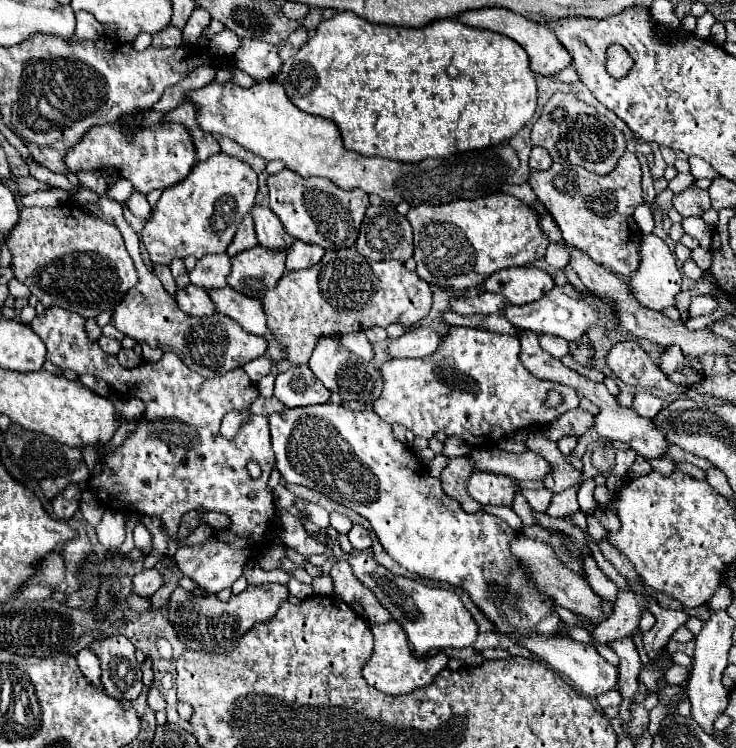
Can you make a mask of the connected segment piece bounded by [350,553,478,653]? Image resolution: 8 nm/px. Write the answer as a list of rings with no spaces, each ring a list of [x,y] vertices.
[[[364,553],[352,555],[350,567],[354,577],[364,587],[368,587],[390,613],[394,613],[394,619],[406,631],[416,653],[428,653],[430,649],[446,649],[446,647],[462,649],[462,647],[470,647],[476,641],[478,625],[454,591],[426,587],[420,581],[394,575],[386,567],[382,567],[376,559]]]

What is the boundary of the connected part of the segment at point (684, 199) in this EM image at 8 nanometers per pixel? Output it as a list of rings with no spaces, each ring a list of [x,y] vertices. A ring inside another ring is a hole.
[[[690,185],[686,191],[674,195],[672,205],[674,205],[674,209],[682,217],[702,215],[704,211],[710,209],[710,197],[708,197],[708,191],[706,189],[700,189],[696,185]]]

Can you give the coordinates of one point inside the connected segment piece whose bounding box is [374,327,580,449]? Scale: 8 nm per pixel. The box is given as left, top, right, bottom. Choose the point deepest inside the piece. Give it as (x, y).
(475, 388)

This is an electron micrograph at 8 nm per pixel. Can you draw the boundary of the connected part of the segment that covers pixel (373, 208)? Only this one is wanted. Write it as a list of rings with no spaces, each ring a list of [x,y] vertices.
[[[368,205],[356,249],[370,261],[406,261],[412,257],[412,227],[406,217],[382,205]]]

